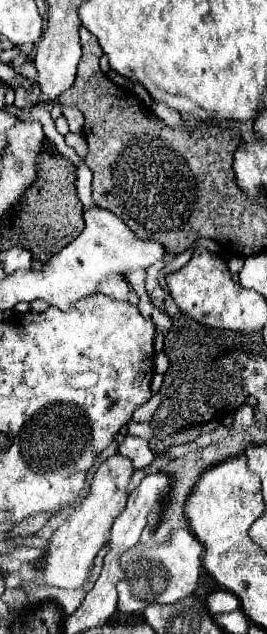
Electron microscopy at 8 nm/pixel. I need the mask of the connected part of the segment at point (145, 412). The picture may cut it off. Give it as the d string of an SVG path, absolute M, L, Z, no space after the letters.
M157 393L155 397L151 397L149 399L149 403L145 403L145 405L141 405L139 409L137 409L137 423L147 423L147 421L151 421L151 415L155 413L155 409L159 407L159 399L161 399L161 395Z

